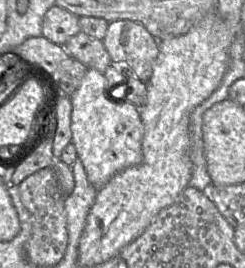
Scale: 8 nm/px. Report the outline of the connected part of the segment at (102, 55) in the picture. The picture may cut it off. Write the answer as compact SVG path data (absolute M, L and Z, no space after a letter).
M84 32L71 37L64 45L69 55L87 68L104 73L111 64L111 59L103 42L86 35Z

